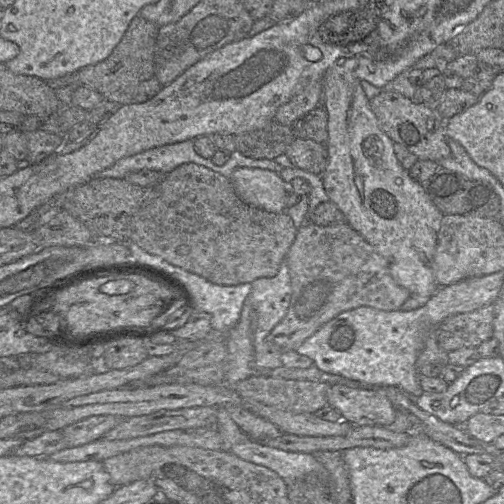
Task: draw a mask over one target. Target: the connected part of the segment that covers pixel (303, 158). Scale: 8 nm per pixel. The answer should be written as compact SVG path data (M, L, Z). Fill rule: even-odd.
M295 138L285 155L296 168L322 175L328 164L328 150L325 144L310 139Z

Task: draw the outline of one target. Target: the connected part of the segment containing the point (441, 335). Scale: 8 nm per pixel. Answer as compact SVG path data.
M494 306L447 317L434 329L438 344L446 352L477 347L493 337Z

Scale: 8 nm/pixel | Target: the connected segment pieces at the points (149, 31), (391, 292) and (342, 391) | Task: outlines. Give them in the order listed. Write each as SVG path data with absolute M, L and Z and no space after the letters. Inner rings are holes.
M136 15L121 41L105 60L80 68L63 77L45 81L53 90L66 85L88 86L98 91L105 100L119 105L132 103L139 84L154 77L155 46L159 27Z
M305 223L298 229L288 253L292 287L285 317L269 334L279 351L296 351L309 337L340 313L362 306L384 311L399 310L411 296L391 275L389 261L348 223L319 226Z
M334 384L328 390L328 405L342 414L342 420L353 426L383 426L387 427L394 422L397 410L390 402L384 390L378 387L352 388Z

